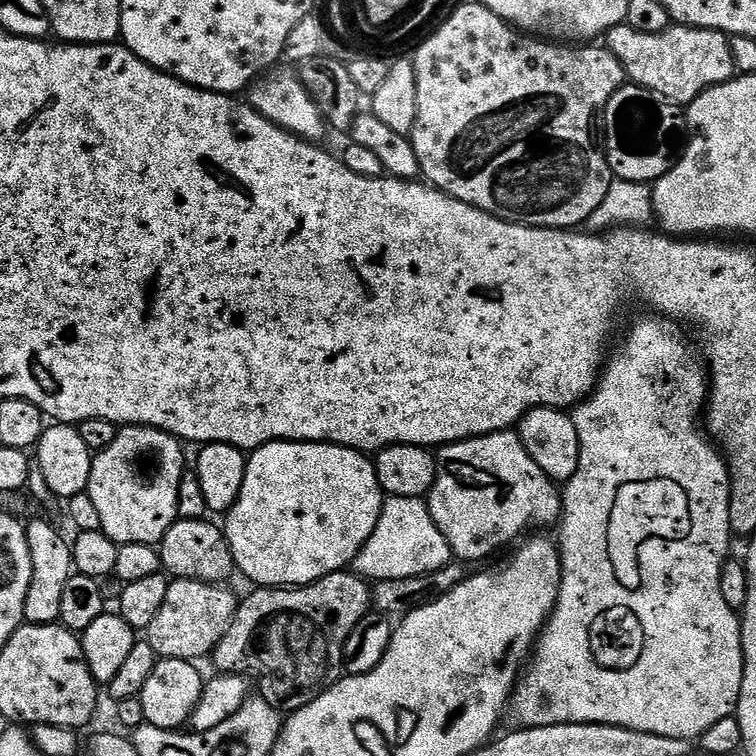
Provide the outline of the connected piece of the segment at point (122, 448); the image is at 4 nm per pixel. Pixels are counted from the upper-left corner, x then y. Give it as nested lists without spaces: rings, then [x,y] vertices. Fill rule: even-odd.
[[[124,426],[117,431],[110,446],[93,455],[87,494],[94,501],[100,519],[100,531],[118,546],[121,544],[159,545],[170,526],[178,519],[178,482],[186,471],[181,441],[157,428]]]

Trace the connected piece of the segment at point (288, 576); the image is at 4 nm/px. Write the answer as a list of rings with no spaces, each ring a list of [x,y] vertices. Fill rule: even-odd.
[[[276,440],[273,444],[263,444],[262,447],[255,449],[247,457],[248,465],[246,466],[246,474],[244,475],[244,481],[242,482],[242,488],[236,498],[236,503],[228,509],[226,515],[223,517],[224,524],[222,523],[222,531],[226,539],[228,539],[228,545],[232,551],[232,563],[237,573],[241,572],[248,580],[253,580],[253,585],[263,586],[265,588],[299,588],[305,584],[313,584],[318,582],[322,578],[326,578],[331,572],[343,572],[355,561],[356,555],[359,554],[362,546],[368,541],[370,534],[374,532],[374,526],[378,518],[380,517],[380,511],[384,508],[384,502],[386,499],[386,493],[383,488],[380,487],[378,478],[376,477],[376,467],[373,461],[369,459],[363,452],[356,452],[353,448],[343,448],[337,444],[309,444],[307,442],[301,442],[298,440]]]

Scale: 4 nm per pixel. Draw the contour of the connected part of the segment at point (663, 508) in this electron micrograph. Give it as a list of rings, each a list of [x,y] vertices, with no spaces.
[[[648,314],[648,317],[646,317],[646,318],[645,318],[645,320],[644,320],[644,321],[642,321],[642,322],[641,322],[641,324],[636,324],[636,325],[634,325],[634,326],[633,326],[633,328],[632,328],[632,329],[630,329],[630,330],[629,330],[629,332],[628,332],[628,341],[626,341],[626,342],[625,342],[625,344],[624,344],[624,352],[616,352],[616,353],[614,353],[614,354],[613,354],[613,356],[612,356],[612,353],[611,353],[611,355],[609,355],[609,356],[608,356],[608,357],[607,357],[607,360],[606,360],[606,363],[605,363],[605,364],[604,364],[604,365],[603,365],[603,368],[602,368],[602,371],[601,371],[601,372],[600,372],[600,373],[599,373],[599,376],[598,376],[598,379],[597,379],[597,381],[596,381],[596,387],[595,387],[595,388],[593,388],[593,389],[592,389],[592,391],[591,391],[591,393],[590,393],[590,395],[589,395],[589,396],[588,396],[588,397],[587,397],[587,398],[584,398],[584,399],[581,399],[581,400],[580,400],[580,401],[579,401],[579,403],[577,403],[577,404],[576,404],[576,405],[575,405],[575,408],[574,408],[574,411],[573,411],[573,412],[572,412],[572,413],[571,413],[571,418],[572,418],[572,421],[573,421],[573,422],[574,422],[574,426],[575,426],[575,427],[576,427],[576,429],[577,429],[577,430],[578,430],[578,438],[579,438],[579,439],[580,439],[580,457],[579,457],[579,458],[578,458],[578,468],[577,468],[577,470],[576,470],[576,472],[575,472],[575,473],[574,473],[574,475],[572,475],[572,476],[571,476],[571,478],[570,478],[570,479],[568,479],[568,481],[566,481],[566,483],[565,483],[565,484],[564,484],[564,485],[563,485],[563,488],[562,488],[562,515],[561,515],[561,517],[560,517],[560,519],[559,519],[559,521],[558,521],[558,529],[559,529],[559,528],[560,528],[560,540],[559,540],[559,539],[558,539],[558,551],[559,551],[559,554],[560,554],[560,589],[559,589],[559,590],[558,590],[558,594],[557,594],[557,595],[556,595],[556,604],[555,604],[555,605],[553,605],[553,607],[552,607],[552,613],[551,613],[551,615],[550,615],[550,616],[549,616],[549,618],[548,618],[548,621],[547,621],[547,623],[546,623],[546,624],[545,624],[545,625],[544,625],[544,627],[543,627],[543,629],[542,629],[542,631],[541,631],[541,633],[540,633],[540,635],[539,635],[539,637],[538,637],[538,639],[537,639],[537,641],[536,641],[536,643],[535,643],[535,645],[534,645],[534,651],[533,651],[533,652],[532,652],[532,653],[531,653],[531,656],[530,656],[530,663],[529,663],[529,664],[528,664],[528,665],[527,665],[527,668],[526,668],[526,671],[525,671],[525,672],[524,672],[524,673],[523,673],[523,675],[521,675],[521,676],[520,676],[520,677],[519,677],[519,680],[518,680],[518,683],[517,683],[517,685],[516,685],[516,687],[515,687],[515,688],[513,688],[513,690],[512,690],[512,694],[511,694],[511,697],[510,697],[510,716],[511,716],[511,712],[512,712],[512,716],[513,716],[513,718],[514,718],[514,719],[516,719],[516,720],[517,720],[517,721],[516,721],[516,722],[515,722],[515,723],[516,723],[516,724],[517,724],[517,725],[519,725],[519,727],[522,727],[522,728],[537,728],[537,727],[538,727],[538,726],[554,726],[554,725],[555,725],[555,724],[609,724],[609,725],[610,725],[610,726],[618,726],[618,727],[619,727],[619,728],[633,728],[633,729],[634,729],[634,730],[638,730],[638,731],[639,731],[639,732],[645,732],[645,733],[646,733],[646,734],[662,734],[662,738],[682,738],[682,739],[683,739],[683,740],[690,740],[690,741],[693,741],[693,742],[696,742],[696,741],[699,741],[699,739],[700,739],[700,736],[701,736],[701,735],[702,735],[702,734],[706,734],[706,730],[710,730],[710,726],[714,726],[714,722],[719,722],[719,721],[720,721],[720,720],[721,720],[721,718],[726,718],[726,717],[727,717],[727,716],[735,716],[735,715],[736,715],[736,707],[737,707],[737,706],[738,706],[738,702],[739,702],[739,701],[740,701],[740,691],[741,691],[741,690],[742,690],[742,674],[743,674],[743,673],[744,673],[744,651],[743,651],[743,650],[742,650],[742,638],[741,638],[741,637],[740,637],[740,616],[739,616],[739,615],[737,615],[737,613],[736,613],[736,612],[735,612],[735,611],[734,611],[734,610],[733,610],[733,608],[731,608],[731,607],[730,607],[730,606],[726,606],[726,598],[722,598],[722,590],[721,590],[721,589],[720,589],[720,571],[721,571],[721,570],[722,570],[722,566],[723,566],[723,565],[724,565],[724,561],[725,561],[725,560],[727,560],[727,559],[729,559],[729,556],[730,556],[730,552],[728,552],[728,543],[730,543],[730,542],[731,542],[731,540],[734,540],[734,533],[733,533],[733,531],[732,531],[732,527],[731,527],[731,526],[730,526],[730,481],[729,481],[729,478],[728,478],[728,466],[727,466],[727,463],[726,463],[726,462],[725,462],[725,460],[724,460],[724,458],[723,458],[723,457],[722,457],[722,456],[721,456],[721,453],[720,453],[720,452],[719,452],[719,451],[717,451],[717,449],[716,449],[716,448],[715,448],[715,447],[714,447],[714,444],[713,444],[713,441],[712,441],[712,440],[711,440],[711,439],[709,439],[709,437],[708,437],[708,436],[707,436],[707,435],[705,435],[705,433],[704,433],[704,432],[703,432],[703,431],[702,431],[702,428],[701,428],[701,425],[700,425],[700,428],[699,428],[699,426],[698,426],[698,425],[696,425],[696,415],[698,415],[698,414],[699,414],[699,412],[700,412],[700,415],[701,415],[701,412],[702,412],[702,409],[703,409],[703,408],[704,408],[704,407],[705,407],[705,404],[706,404],[706,401],[707,401],[707,398],[708,398],[708,389],[709,389],[709,387],[710,387],[710,380],[709,380],[709,377],[708,377],[708,376],[707,376],[707,375],[706,375],[706,368],[705,368],[705,365],[704,365],[704,368],[703,368],[703,366],[702,366],[702,365],[700,365],[700,364],[699,364],[699,362],[698,362],[698,361],[696,361],[696,356],[695,356],[695,354],[694,354],[694,353],[692,353],[692,352],[691,352],[691,350],[690,350],[690,349],[688,349],[688,344],[687,344],[687,342],[686,342],[686,341],[684,341],[684,340],[683,340],[683,338],[682,338],[682,337],[680,337],[680,328],[681,328],[681,325],[680,325],[680,324],[679,324],[679,323],[676,323],[676,322],[673,322],[673,321],[671,321],[671,320],[669,320],[669,319],[667,319],[667,318],[664,318],[664,319],[661,319],[661,317],[660,317],[660,316],[659,316],[659,315],[656,315],[656,314]]]

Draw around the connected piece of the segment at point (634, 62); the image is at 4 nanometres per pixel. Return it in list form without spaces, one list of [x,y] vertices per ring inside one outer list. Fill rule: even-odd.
[[[627,22],[606,33],[608,53],[624,68],[624,75],[637,88],[645,88],[677,106],[694,102],[707,88],[733,79],[736,67],[730,54],[729,37],[710,28],[672,26],[663,32],[635,32]]]

